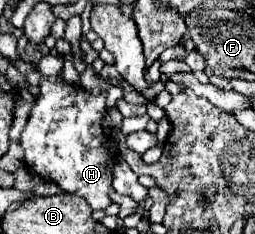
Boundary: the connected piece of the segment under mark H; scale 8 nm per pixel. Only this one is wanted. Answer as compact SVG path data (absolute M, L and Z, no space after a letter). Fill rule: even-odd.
M62 76L42 78L40 90L20 138L26 166L40 178L56 182L64 192L76 192L94 210L104 210L110 204L108 190L112 186L112 166L116 160L116 148L102 130L106 94L90 94L80 86L70 86Z

